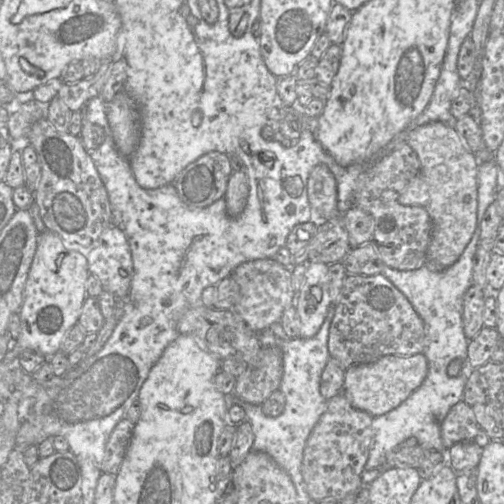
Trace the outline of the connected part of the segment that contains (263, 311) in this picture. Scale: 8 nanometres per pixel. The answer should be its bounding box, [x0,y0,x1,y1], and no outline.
[230,258,294,333]

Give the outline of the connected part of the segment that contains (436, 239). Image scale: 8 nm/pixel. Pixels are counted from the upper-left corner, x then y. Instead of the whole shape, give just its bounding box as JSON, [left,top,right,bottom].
[399,121,478,272]

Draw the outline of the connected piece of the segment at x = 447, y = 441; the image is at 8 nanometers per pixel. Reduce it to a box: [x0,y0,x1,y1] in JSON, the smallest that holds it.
[440,400,480,448]

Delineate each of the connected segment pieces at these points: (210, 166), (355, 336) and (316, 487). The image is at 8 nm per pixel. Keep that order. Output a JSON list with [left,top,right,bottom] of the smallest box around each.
[[174,151,232,208],[328,275,426,370],[301,392,374,503]]

